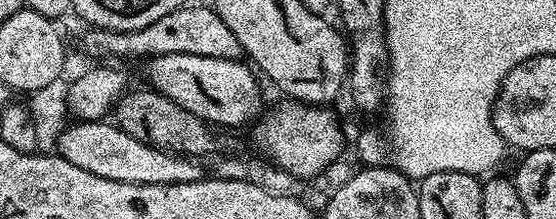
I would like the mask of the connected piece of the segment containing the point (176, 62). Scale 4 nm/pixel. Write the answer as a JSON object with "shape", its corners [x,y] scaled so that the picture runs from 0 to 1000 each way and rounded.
{"shape":[[[295,247],[268,260],[261,292],[263,365],[270,379],[264,388],[275,416],[295,429],[295,447],[309,447],[317,484],[331,484],[338,521],[353,521],[353,539],[379,575],[401,566],[406,584],[428,584],[433,566],[448,571],[462,553],[473,525],[466,352],[459,315],[433,269],[367,265],[360,247]]]}

